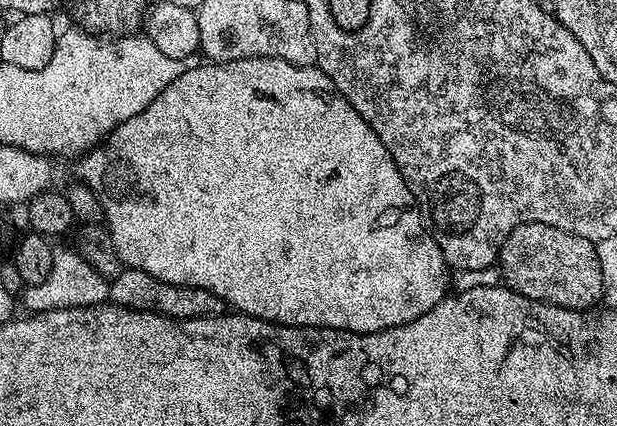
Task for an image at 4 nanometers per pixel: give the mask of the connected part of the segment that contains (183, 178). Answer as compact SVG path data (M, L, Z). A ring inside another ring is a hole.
M248 57L238 61L204 64L197 65L194 69L193 66L185 68L183 75L179 75L179 79L172 81L147 108L139 111L139 115L131 115L131 119L127 119L127 123L115 127L115 131L111 131L96 149L89 150L76 162L76 165L78 164L78 175L76 176L89 185L102 205L103 221L105 225L109 224L109 237L113 240L111 249L122 266L147 271L147 275L155 275L155 279L163 279L163 283L175 283L176 285L199 287L203 291L211 291L215 295L219 295L219 299L223 299L226 306L232 307L236 312L246 313L249 317L258 317L264 321L271 321L275 325L300 325L306 329L344 329L346 333L378 333L384 329L399 327L403 323L411 323L415 319L419 319L419 315L431 311L431 307L438 305L447 296L451 289L451 270L445 264L443 251L439 251L435 239L425 228L419 207L415 203L395 159L389 154L389 148L382 143L381 137L365 122L363 115L359 115L359 111L355 111L352 103L337 90L335 83L327 74L319 67L292 65L283 59L275 59L274 57Z

